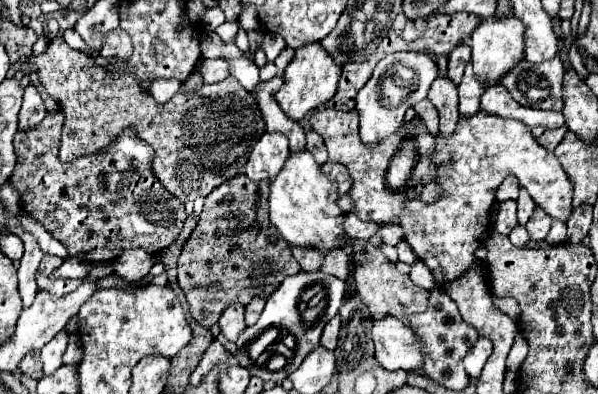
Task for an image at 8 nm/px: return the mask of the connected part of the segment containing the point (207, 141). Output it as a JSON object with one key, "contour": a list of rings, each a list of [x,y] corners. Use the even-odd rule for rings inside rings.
{"contour":[[[61,35],[51,39],[45,55],[19,59],[21,62],[27,60],[37,65],[41,85],[49,97],[59,103],[65,115],[59,149],[59,159],[63,163],[103,151],[121,137],[123,131],[133,129],[135,135],[147,141],[155,151],[151,161],[153,175],[157,175],[159,183],[183,203],[207,197],[223,181],[235,177],[265,133],[265,121],[257,99],[233,77],[217,85],[203,85],[195,93],[179,91],[167,103],[157,105],[153,95],[141,93],[135,77],[109,75],[91,57],[65,45]],[[47,57],[53,59],[47,63]],[[205,87],[221,87],[221,91],[209,91]]]}

